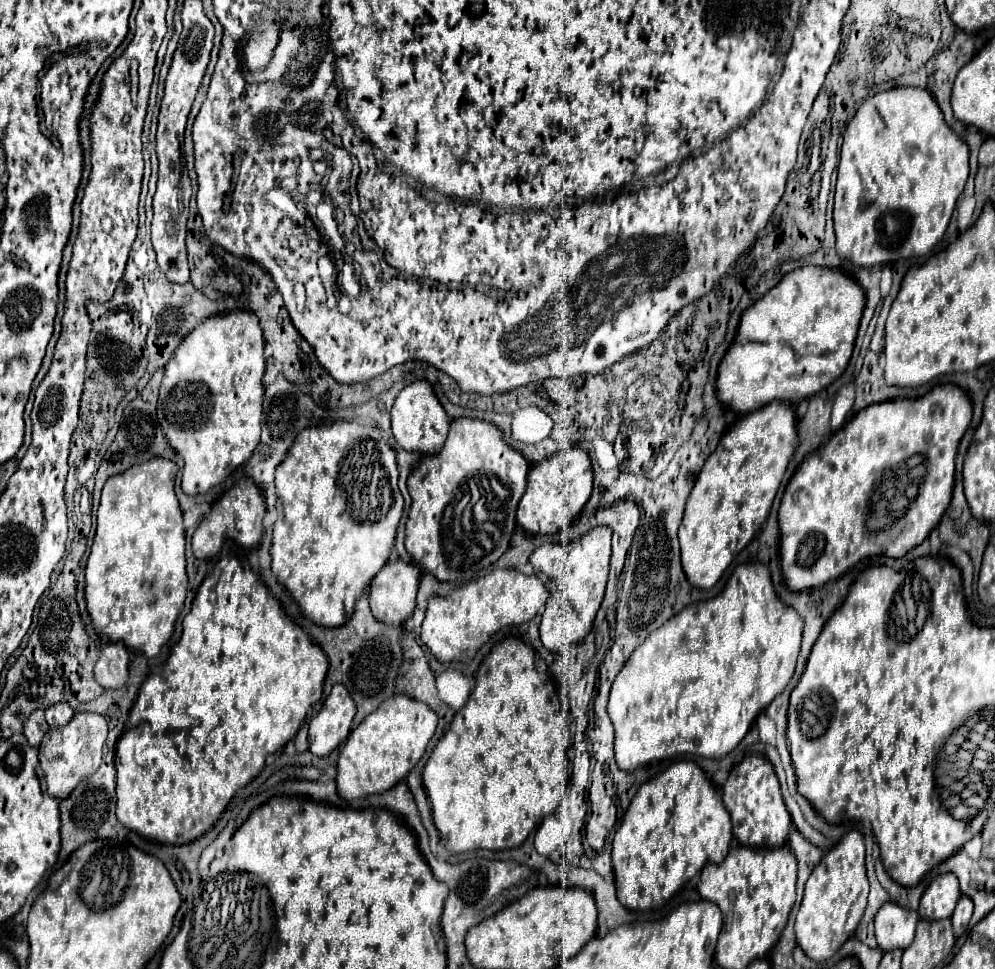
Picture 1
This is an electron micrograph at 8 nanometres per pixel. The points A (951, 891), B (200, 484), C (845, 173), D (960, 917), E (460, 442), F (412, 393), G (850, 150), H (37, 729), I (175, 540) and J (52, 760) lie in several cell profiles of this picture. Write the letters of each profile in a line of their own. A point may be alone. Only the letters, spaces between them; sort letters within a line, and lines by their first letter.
A
B
C G
D
E
F
H
I
J

